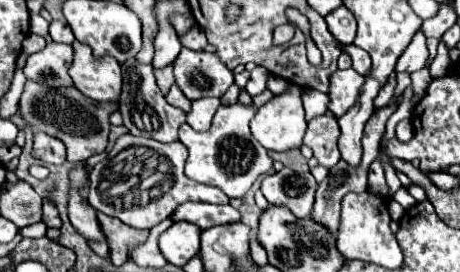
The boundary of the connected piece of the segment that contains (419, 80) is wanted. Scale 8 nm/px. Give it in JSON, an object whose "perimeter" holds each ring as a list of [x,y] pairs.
{"perimeter":[[[424,67],[424,69],[416,71],[416,73],[412,73],[412,87],[414,87],[414,93],[416,93],[418,97],[422,97],[422,95],[426,93],[426,87],[428,87],[430,81],[432,81],[432,77],[430,77],[428,67]]]}

